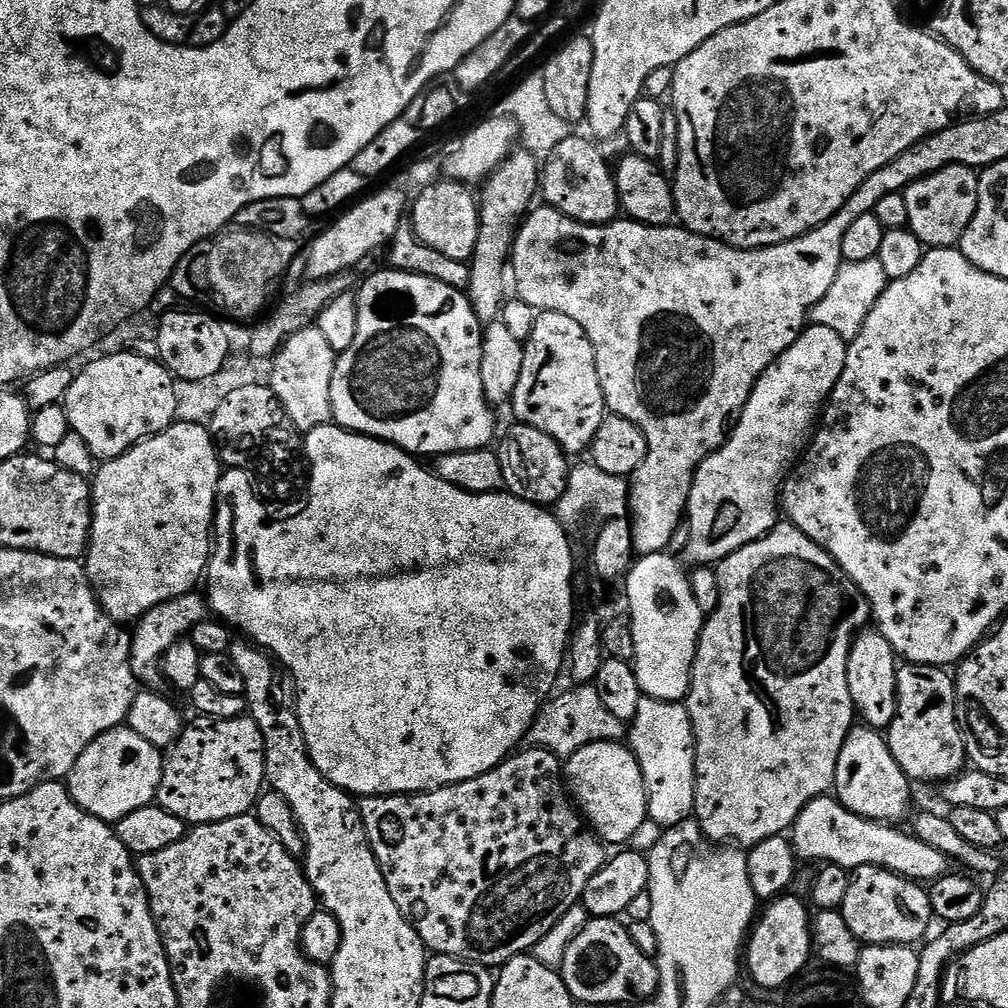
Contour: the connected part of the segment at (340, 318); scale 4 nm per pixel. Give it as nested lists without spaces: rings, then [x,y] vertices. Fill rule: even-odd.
[[[383,270],[376,272],[360,288],[358,301],[352,297],[351,291],[338,294],[320,311],[318,327],[330,341],[330,346],[337,352],[334,366],[334,382],[330,382],[330,402],[332,403],[332,418],[341,428],[349,432],[358,432],[362,436],[373,436],[375,440],[385,440],[386,443],[401,448],[409,456],[417,458],[435,458],[442,454],[461,452],[462,450],[478,450],[489,447],[496,436],[496,416],[493,405],[488,403],[486,390],[482,386],[482,342],[484,341],[485,325],[481,324],[471,300],[461,289],[446,286],[434,278],[419,276],[413,272],[398,272]]]

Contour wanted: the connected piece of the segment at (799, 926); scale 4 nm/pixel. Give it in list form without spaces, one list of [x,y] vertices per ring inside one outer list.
[[[784,894],[777,897],[774,901],[771,901],[765,908],[767,908],[765,914],[759,917],[757,924],[751,931],[749,940],[746,944],[746,970],[748,968],[752,978],[752,981],[757,987],[766,988],[768,991],[775,991],[792,978],[797,977],[806,967],[806,962],[810,956],[812,956],[811,947],[811,915],[805,906],[807,903],[799,896],[795,894]]]

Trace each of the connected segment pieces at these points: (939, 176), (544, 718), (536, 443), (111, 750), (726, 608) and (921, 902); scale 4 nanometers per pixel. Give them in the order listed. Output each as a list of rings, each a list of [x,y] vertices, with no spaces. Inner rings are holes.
[[[954,164],[905,189],[909,228],[925,247],[947,248],[959,243],[977,209],[978,180],[975,169]]]
[[[572,686],[569,692],[553,695],[537,714],[526,740],[529,745],[545,748],[561,758],[572,756],[582,746],[594,742],[623,741],[626,736],[625,721],[619,720],[606,708],[595,686]]]
[[[513,423],[504,440],[504,452],[499,453],[502,462],[505,489],[511,495],[531,504],[554,506],[566,494],[566,482],[570,471],[569,453],[550,434],[534,430],[534,426]]]
[[[121,726],[102,734],[86,750],[82,750],[82,758],[74,762],[71,774],[66,778],[66,787],[72,796],[72,800],[83,812],[97,816],[100,820],[115,822],[126,818],[126,814],[134,814],[134,810],[147,808],[156,800],[156,791],[162,782],[162,770],[164,769],[165,757],[161,749],[150,746],[146,738],[134,734],[126,726]]]
[[[790,522],[777,523],[776,527],[760,540],[747,544],[742,550],[731,552],[726,559],[720,561],[718,575],[720,601],[716,609],[705,619],[704,628],[700,631],[700,641],[692,667],[692,685],[686,697],[686,707],[696,739],[694,818],[700,823],[704,835],[717,845],[724,846],[731,842],[741,849],[751,850],[770,838],[784,836],[810,801],[833,791],[838,770],[838,754],[842,754],[842,746],[854,727],[856,716],[848,681],[850,650],[856,635],[867,625],[864,623],[872,620],[872,607],[864,597],[864,591],[840,568],[838,561]]]
[[[874,866],[851,869],[846,898],[838,911],[846,918],[846,926],[850,926],[856,937],[868,946],[919,945],[929,935],[928,927],[934,924],[928,888],[923,883],[907,880],[897,872]]]

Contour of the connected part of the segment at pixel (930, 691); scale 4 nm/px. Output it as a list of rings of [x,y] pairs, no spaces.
[[[935,664],[899,665],[898,710],[886,739],[909,781],[943,782],[965,771],[964,736],[956,723],[956,682],[951,671]]]

